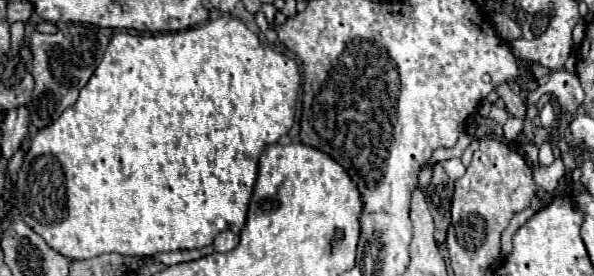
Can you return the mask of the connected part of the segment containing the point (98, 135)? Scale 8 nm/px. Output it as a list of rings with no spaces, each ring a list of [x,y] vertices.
[[[220,16],[200,26],[177,32],[162,32],[162,34],[161,32],[154,34],[118,32],[110,40],[106,54],[98,64],[98,68],[94,70],[92,78],[80,90],[78,102],[66,108],[50,126],[38,130],[38,134],[32,138],[16,180],[16,198],[18,198],[18,208],[22,210],[22,218],[36,234],[40,234],[50,246],[54,246],[54,250],[74,260],[88,260],[106,252],[116,252],[122,256],[152,256],[158,252],[204,248],[212,244],[216,234],[220,234],[222,230],[230,228],[238,234],[246,222],[246,212],[256,182],[260,152],[264,150],[264,146],[278,142],[280,136],[288,134],[288,130],[292,128],[298,86],[300,86],[300,74],[296,62],[272,50],[268,44],[262,44],[258,36],[250,32],[242,20],[232,16]]]

